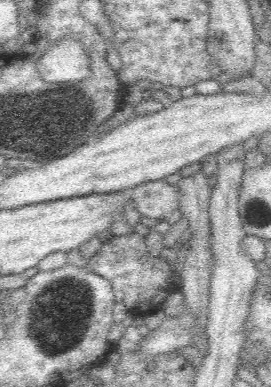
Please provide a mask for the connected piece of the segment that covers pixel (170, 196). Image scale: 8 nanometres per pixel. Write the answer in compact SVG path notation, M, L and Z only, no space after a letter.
M165 179L155 182L146 182L132 189L131 207L134 207L141 217L153 218L154 220L167 219L179 208L181 193L178 185L169 184Z

